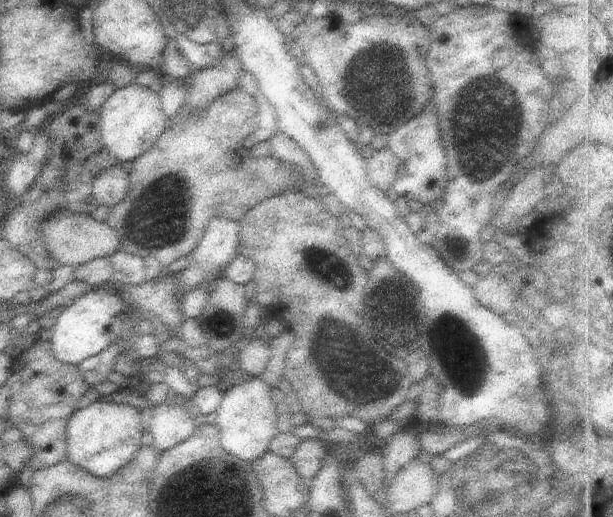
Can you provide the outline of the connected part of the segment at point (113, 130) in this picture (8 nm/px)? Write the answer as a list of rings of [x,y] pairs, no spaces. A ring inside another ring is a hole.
[[[132,82],[113,94],[99,108],[100,137],[108,153],[119,162],[134,161],[146,153],[166,130],[169,120],[160,110],[158,94]]]

